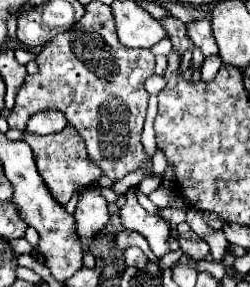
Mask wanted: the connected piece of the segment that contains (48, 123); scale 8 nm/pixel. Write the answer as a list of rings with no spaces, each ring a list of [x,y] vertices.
[[[46,110],[46,112],[32,116],[28,120],[26,130],[34,132],[34,134],[54,134],[54,132],[62,130],[66,124],[68,124],[68,120],[66,120],[66,116],[62,116],[62,112]]]

